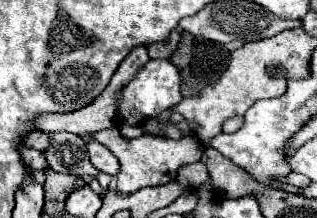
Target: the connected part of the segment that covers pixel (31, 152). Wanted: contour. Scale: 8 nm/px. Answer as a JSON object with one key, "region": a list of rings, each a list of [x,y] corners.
{"region":[[[23,145],[19,147],[19,153],[25,164],[32,170],[45,171],[48,169],[48,163],[43,151],[27,148]]]}

